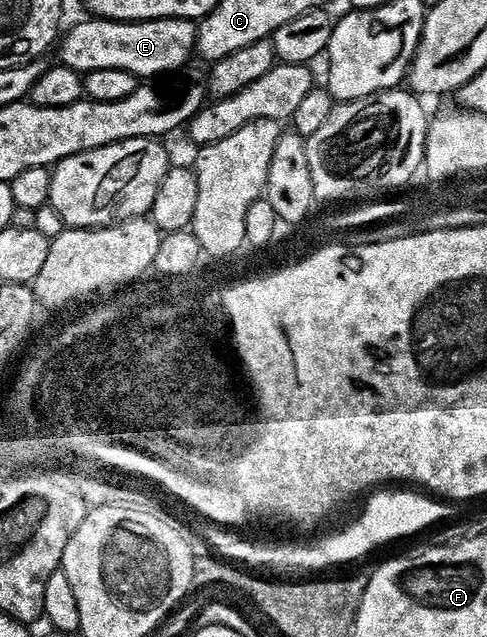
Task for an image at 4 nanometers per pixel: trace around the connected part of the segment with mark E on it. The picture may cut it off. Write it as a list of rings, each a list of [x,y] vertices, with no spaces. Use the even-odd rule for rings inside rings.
[[[90,17],[89,22],[81,22],[69,30],[69,35],[60,43],[61,58],[60,65],[70,66],[78,74],[86,76],[94,70],[115,69],[126,70],[127,73],[136,76],[141,80],[153,80],[158,76],[168,75],[170,72],[177,72],[180,66],[189,62],[189,57],[194,57],[197,49],[198,27],[187,20],[155,20],[154,22],[107,22],[104,18]]]

